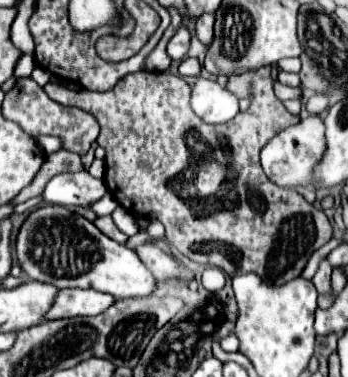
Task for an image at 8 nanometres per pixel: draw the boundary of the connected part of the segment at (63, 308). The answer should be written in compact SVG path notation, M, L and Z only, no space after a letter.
M59 290L53 308L45 316L47 320L53 318L75 318L75 316L97 316L105 312L109 306L115 304L117 298L111 294L103 294L97 290Z

